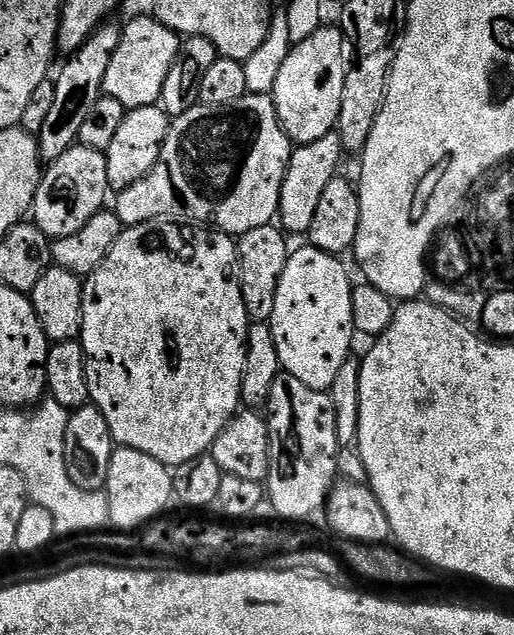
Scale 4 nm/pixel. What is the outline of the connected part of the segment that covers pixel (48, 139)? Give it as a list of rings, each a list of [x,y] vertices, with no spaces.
[[[112,22],[104,23],[98,31],[93,33],[75,52],[70,53],[67,65],[60,70],[55,80],[57,98],[53,102],[53,110],[49,118],[45,118],[45,126],[37,134],[39,141],[39,159],[44,165],[57,162],[65,150],[76,147],[81,125],[85,123],[85,117],[100,96],[104,95],[103,83],[105,82],[106,70],[116,54],[118,44],[121,42],[121,28]]]

